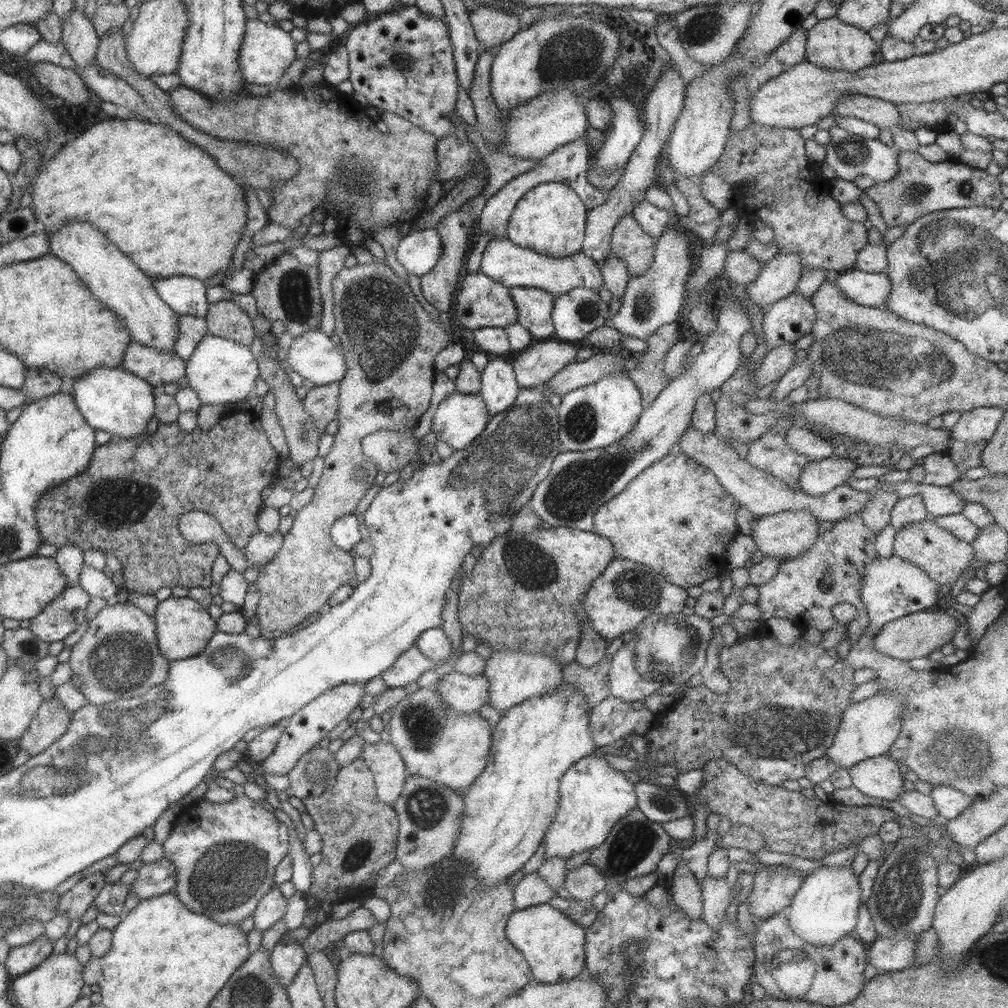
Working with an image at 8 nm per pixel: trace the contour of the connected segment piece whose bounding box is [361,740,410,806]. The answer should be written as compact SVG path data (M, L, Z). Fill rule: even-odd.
M390 742L365 743L363 755L365 763L373 772L378 798L392 805L403 791L410 772L398 749Z

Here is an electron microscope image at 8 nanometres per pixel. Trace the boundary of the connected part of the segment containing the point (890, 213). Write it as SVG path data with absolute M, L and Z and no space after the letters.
M902 150L899 153L899 173L897 178L890 182L880 182L871 186L867 190L867 195L876 202L880 209L881 216L888 227L912 224L926 213L936 212L951 208L964 208L968 206L988 206L992 208L1001 208L1004 195L1001 186L1003 185L996 175L989 174L986 169L971 168L956 160L944 162L928 162L918 151Z

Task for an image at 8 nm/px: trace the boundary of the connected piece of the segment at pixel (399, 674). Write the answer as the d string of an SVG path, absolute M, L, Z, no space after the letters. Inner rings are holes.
M412 646L398 657L398 660L382 672L381 677L390 688L400 688L416 682L418 677L429 669L444 664L447 660L434 662L427 658L419 648Z

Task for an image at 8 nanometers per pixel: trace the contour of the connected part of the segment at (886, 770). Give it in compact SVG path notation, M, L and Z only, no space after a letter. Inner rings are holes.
M886 754L860 761L847 771L853 785L872 798L896 801L906 791L906 779L902 777L898 763Z

